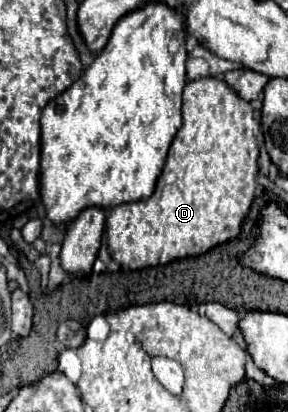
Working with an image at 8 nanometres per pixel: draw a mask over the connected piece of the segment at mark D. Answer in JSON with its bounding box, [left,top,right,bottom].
[107,76,261,270]

